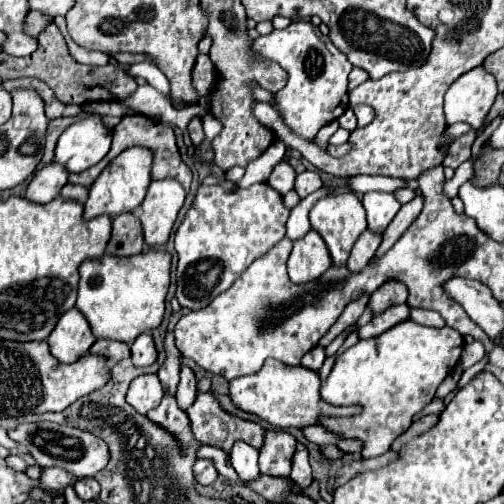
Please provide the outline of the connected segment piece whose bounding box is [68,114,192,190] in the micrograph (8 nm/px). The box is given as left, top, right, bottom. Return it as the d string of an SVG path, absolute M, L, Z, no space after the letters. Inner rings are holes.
M130 114L130 116L124 116L120 120L120 124L112 130L112 148L108 152L108 156L104 156L104 160L98 162L98 166L94 168L88 168L86 172L80 172L80 174L70 174L68 176L68 182L70 184L82 184L86 188L90 188L90 184L100 176L100 172L106 168L108 162L114 160L114 156L118 156L120 152L124 152L126 148L132 148L132 146L144 146L148 150L154 150L152 156L154 156L154 162L152 162L152 180L164 180L164 178L174 178L182 184L184 190L190 190L190 182L192 182L192 172L190 168L182 162L180 158L180 152L178 152L178 146L176 146L176 136L174 136L174 130L150 116L144 116L144 114Z

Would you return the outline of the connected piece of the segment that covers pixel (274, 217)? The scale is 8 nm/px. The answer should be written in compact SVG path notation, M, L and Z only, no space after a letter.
M268 182L252 184L232 194L220 186L202 184L174 238L178 252L176 298L180 306L198 310L228 290L258 256L284 238L288 216L290 208L284 206L282 194Z

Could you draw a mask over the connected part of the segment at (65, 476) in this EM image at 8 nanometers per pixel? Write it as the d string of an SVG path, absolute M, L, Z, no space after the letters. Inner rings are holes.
M42 468L42 474L38 478L42 490L46 492L62 492L64 486L74 484L76 476L72 476L70 472L64 472L62 468Z

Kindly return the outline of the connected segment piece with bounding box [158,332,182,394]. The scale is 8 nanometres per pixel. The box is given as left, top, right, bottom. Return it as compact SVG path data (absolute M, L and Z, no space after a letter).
M166 332L164 350L166 350L166 360L158 370L158 378L160 378L162 386L166 386L168 392L174 394L176 392L176 380L180 374L180 360L182 360L180 350L176 348L176 342L174 342L174 332Z

